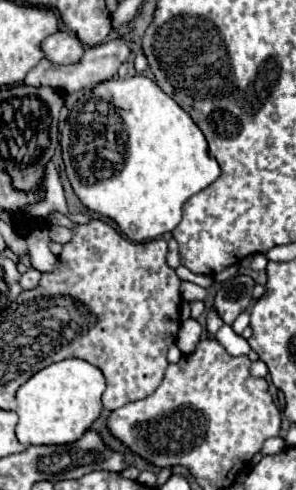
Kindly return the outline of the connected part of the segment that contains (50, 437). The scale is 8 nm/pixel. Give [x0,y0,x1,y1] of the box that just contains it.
[17,358,105,444]

